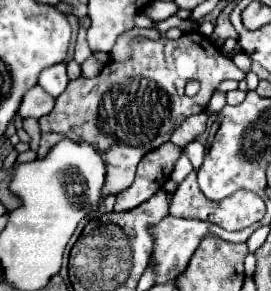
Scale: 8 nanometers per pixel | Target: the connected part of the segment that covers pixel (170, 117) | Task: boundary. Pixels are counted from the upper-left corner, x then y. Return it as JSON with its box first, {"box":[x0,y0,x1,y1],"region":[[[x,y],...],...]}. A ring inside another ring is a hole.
{"box":[38,33,246,195],"region":[[[184,33],[180,39],[172,41],[166,37],[160,37],[156,41],[152,39],[134,39],[132,41],[132,51],[134,55],[124,61],[124,63],[106,63],[104,69],[100,71],[100,75],[86,79],[74,79],[68,83],[68,87],[64,89],[64,93],[56,99],[56,107],[52,109],[52,113],[48,113],[46,117],[40,119],[40,129],[42,133],[58,133],[58,135],[42,135],[40,139],[40,147],[38,147],[38,157],[44,157],[48,153],[48,149],[52,145],[56,145],[60,141],[60,137],[68,137],[72,141],[92,141],[96,143],[98,151],[104,155],[106,167],[108,167],[108,183],[104,185],[104,195],[118,195],[120,191],[128,189],[130,183],[134,181],[136,175],[136,165],[140,163],[140,159],[164,145],[172,131],[188,117],[188,115],[196,115],[202,113],[214,93],[214,89],[218,87],[220,81],[224,79],[234,79],[234,81],[242,81],[246,79],[246,73],[240,71],[232,59],[224,57],[216,45],[210,43],[208,37],[200,35],[200,33]],[[188,81],[198,81],[200,83],[200,91],[194,97],[186,97],[184,87]]]}

